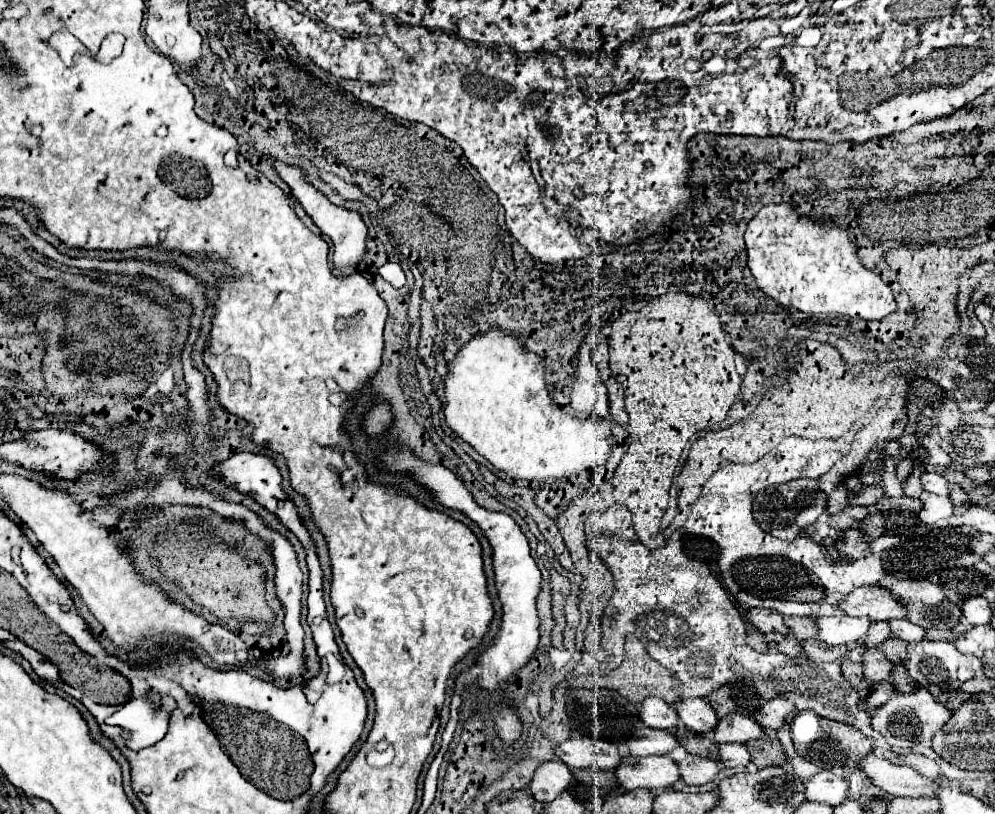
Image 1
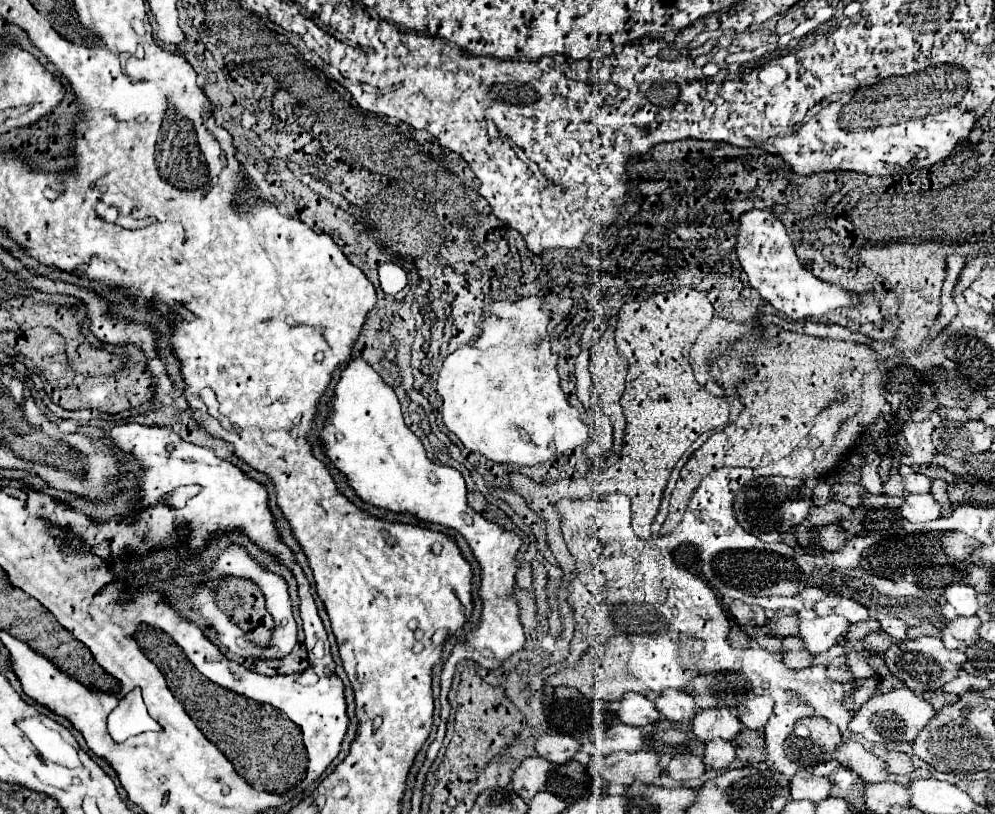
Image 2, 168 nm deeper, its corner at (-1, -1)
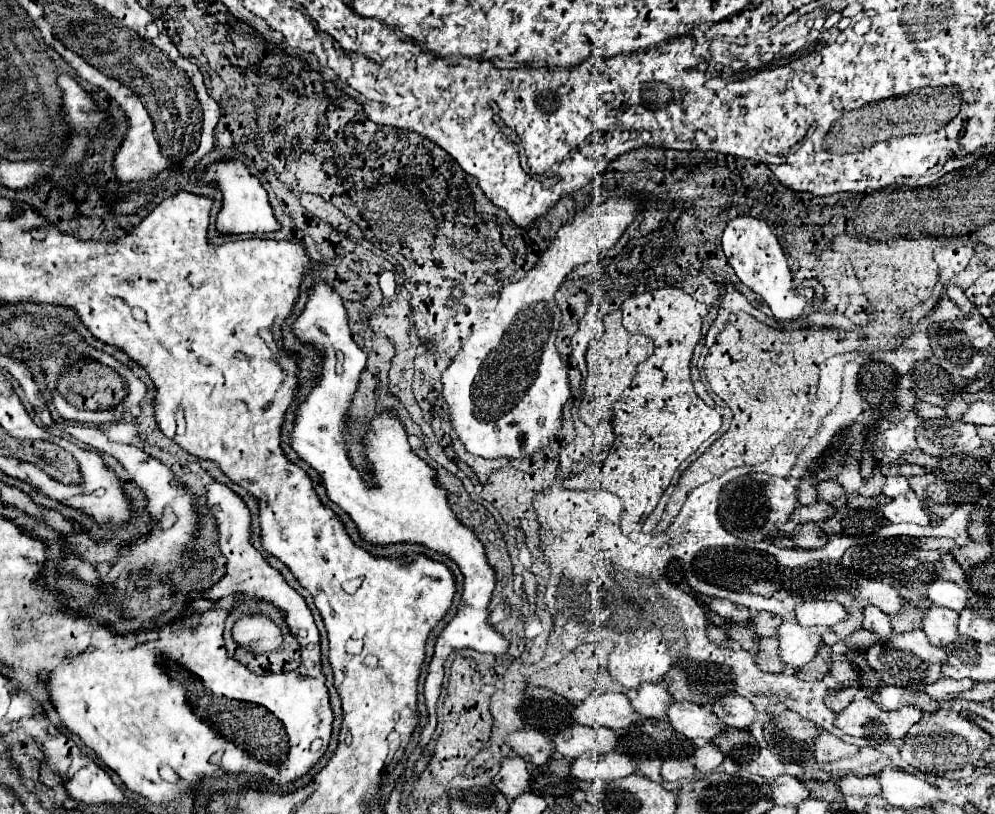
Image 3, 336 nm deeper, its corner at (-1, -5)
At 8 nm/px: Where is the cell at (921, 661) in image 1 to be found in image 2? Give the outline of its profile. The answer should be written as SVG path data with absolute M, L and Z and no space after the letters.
M919 636L913 640L891 644L883 654L883 662L895 678L899 678L913 692L921 694L925 690L939 690L945 682L953 680L959 674L961 664L965 662L965 654L961 650L947 650L937 636Z

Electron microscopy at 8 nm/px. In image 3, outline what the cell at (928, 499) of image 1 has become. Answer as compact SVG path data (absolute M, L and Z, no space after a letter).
M913 490L893 498L889 504L883 506L883 514L889 522L913 522L919 524L921 518L929 518L925 512L923 502L915 496Z

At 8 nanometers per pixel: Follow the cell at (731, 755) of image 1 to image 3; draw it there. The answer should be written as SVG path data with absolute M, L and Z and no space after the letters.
M705 744L705 746L697 748L697 754L693 754L693 756L697 756L695 766L697 766L699 774L713 774L723 764L723 754L715 744Z

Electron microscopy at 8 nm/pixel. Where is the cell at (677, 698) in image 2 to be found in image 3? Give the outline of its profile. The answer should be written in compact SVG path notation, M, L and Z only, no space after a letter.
M645 684L631 696L633 708L651 720L665 720L669 706L675 702L663 684Z

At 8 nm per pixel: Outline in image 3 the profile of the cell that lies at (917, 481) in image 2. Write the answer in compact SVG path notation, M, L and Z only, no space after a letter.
M889 476L885 486L883 486L883 494L889 498L895 498L907 490L911 490L911 486L909 486L909 480L905 476Z

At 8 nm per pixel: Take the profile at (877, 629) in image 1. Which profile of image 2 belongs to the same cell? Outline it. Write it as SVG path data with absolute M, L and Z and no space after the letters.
M867 618L863 622L857 622L857 624L851 624L851 628L847 630L847 640L849 642L857 642L861 638L865 638L867 634L871 632L877 632L879 630L879 622L875 618Z

